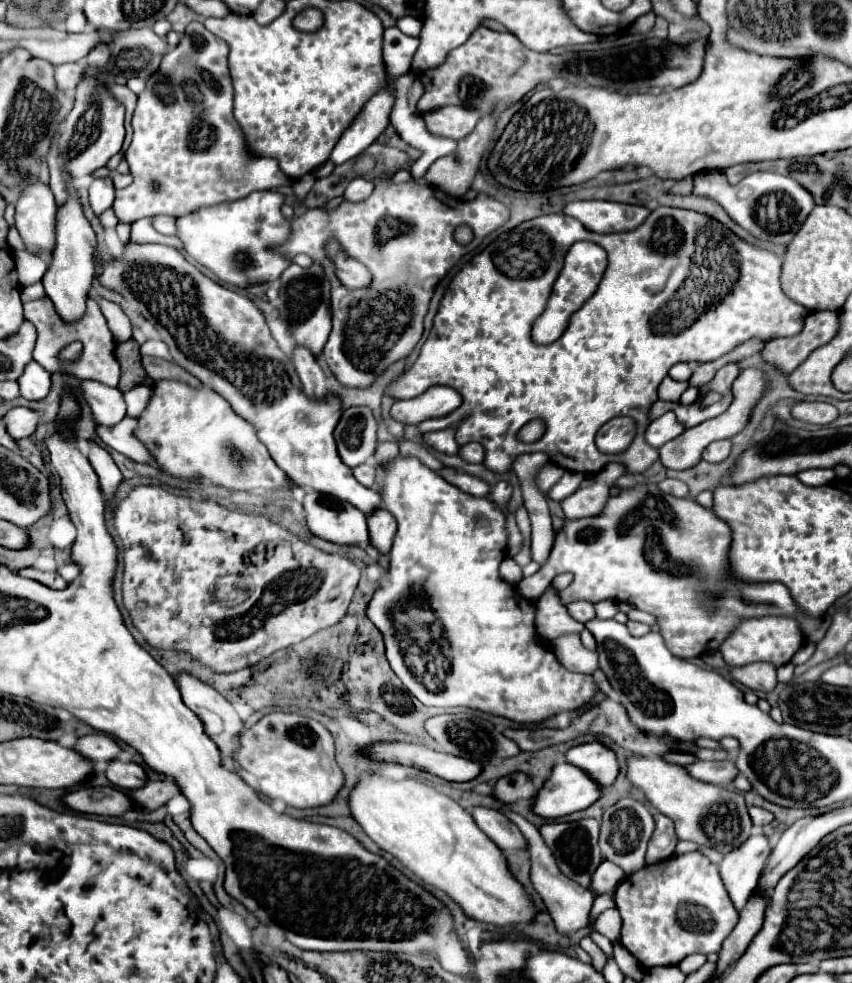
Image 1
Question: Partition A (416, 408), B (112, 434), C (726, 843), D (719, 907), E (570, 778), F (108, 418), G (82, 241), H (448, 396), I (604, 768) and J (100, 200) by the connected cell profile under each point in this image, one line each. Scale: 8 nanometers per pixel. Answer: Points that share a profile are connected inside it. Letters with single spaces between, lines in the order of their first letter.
A H
B
C
D
E
F
G
I
J

